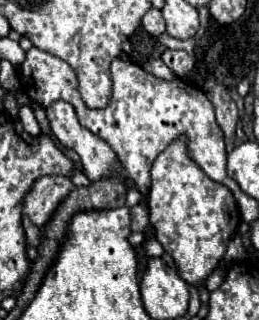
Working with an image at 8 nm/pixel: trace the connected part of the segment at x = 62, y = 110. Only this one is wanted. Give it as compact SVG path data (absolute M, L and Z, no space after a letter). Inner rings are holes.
M58 100L58 102L54 102L54 104L48 106L46 116L48 116L48 120L50 120L52 134L58 138L58 142L60 142L64 148L70 148L70 150L74 150L74 152L80 156L82 166L84 166L84 174L86 174L90 180L98 180L98 178L112 176L112 174L122 172L122 166L120 166L120 162L118 162L114 150L112 150L102 138L98 138L96 134L92 134L90 130L86 130L86 128L80 126L72 104L68 104L68 102L64 102L64 100Z

